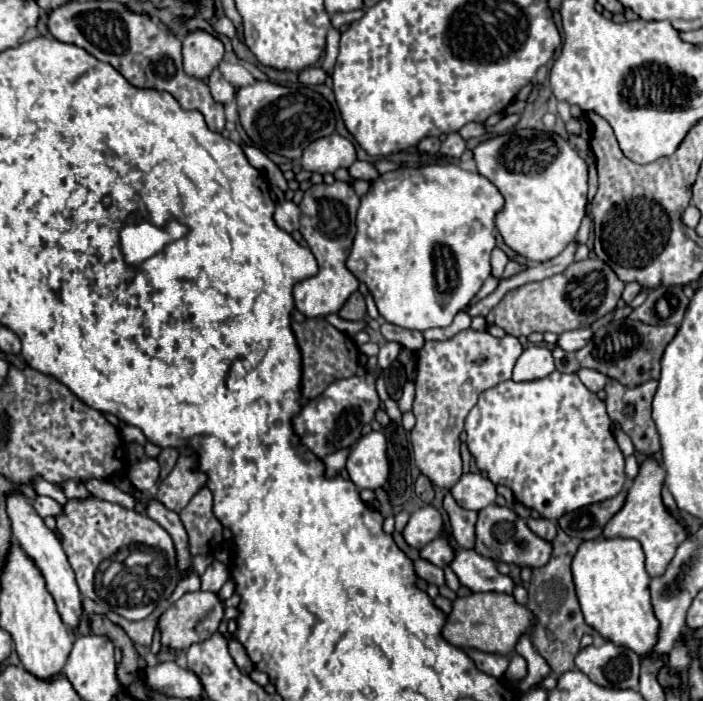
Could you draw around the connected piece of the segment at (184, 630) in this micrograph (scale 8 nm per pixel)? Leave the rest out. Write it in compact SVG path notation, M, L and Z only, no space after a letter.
M204 590L188 592L160 616L158 626L162 628L162 644L172 650L188 650L190 644L208 640L218 630L222 618L224 618L224 602L218 598L218 594Z

